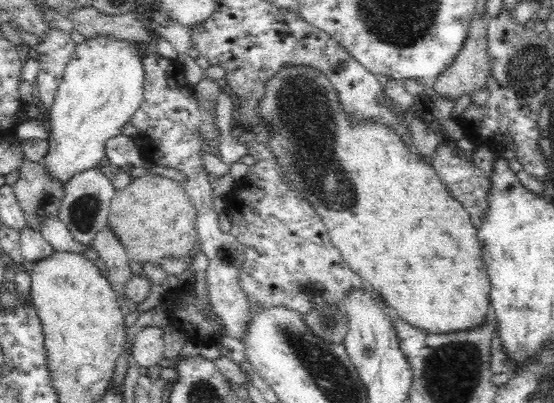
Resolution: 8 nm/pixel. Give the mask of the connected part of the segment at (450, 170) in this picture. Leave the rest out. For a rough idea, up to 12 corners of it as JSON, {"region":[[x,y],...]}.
{"region":[[440,140],[430,163],[480,228],[490,176]]}

